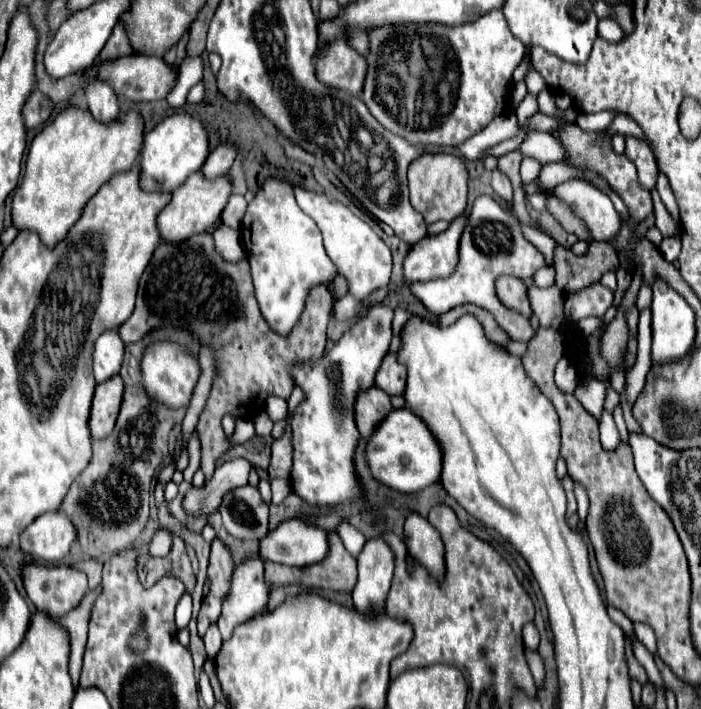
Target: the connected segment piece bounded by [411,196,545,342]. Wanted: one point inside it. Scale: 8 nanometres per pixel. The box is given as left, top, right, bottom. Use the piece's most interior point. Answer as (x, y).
(492, 244)

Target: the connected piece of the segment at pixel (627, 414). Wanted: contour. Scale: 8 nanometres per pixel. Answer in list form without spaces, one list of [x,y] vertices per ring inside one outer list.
[[[624,389],[620,395],[620,403],[623,410],[623,416],[627,425],[627,429],[630,432],[642,432],[640,426],[637,424],[637,421],[633,418],[631,407],[627,404],[626,390]]]

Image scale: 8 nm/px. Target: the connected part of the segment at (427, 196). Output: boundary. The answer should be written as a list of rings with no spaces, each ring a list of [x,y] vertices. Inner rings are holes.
[[[421,154],[409,166],[409,190],[411,190],[411,204],[417,212],[421,212],[427,224],[437,220],[451,222],[455,216],[463,214],[467,206],[467,182],[469,172],[461,158],[453,154]]]

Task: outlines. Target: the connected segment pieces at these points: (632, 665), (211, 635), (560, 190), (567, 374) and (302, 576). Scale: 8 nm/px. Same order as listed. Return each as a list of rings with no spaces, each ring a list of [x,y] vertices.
[[[625,640],[625,650],[627,650],[627,660],[629,660],[629,672],[631,672],[631,676],[633,676],[639,684],[651,684],[651,682],[649,682],[649,676],[647,676],[647,672],[645,672],[645,668],[635,660],[635,656],[633,656],[631,646],[629,646],[627,640]]]
[[[212,624],[203,636],[207,656],[215,658],[222,646],[222,638],[217,624]]]
[[[567,180],[567,182],[561,182],[559,186],[555,186],[555,188],[551,188],[549,192],[531,194],[531,196],[529,196],[529,202],[531,202],[533,210],[535,210],[535,212],[547,212],[549,196],[555,196],[555,198],[559,198],[561,202],[565,202],[565,204],[571,208],[571,212],[573,212],[579,220],[585,222],[587,232],[591,234],[593,240],[609,242],[609,240],[617,234],[617,230],[619,230],[619,214],[617,214],[615,206],[613,206],[611,198],[609,198],[605,192],[601,192],[599,188],[591,186],[589,182],[585,182],[585,180]]]
[[[561,358],[555,370],[555,384],[559,386],[561,392],[569,392],[573,394],[575,386],[579,384],[579,374],[577,368],[573,366],[573,362],[569,358]]]
[[[329,532],[329,554],[325,556],[325,560],[305,566],[305,568],[289,568],[289,566],[279,566],[273,562],[265,562],[264,578],[269,588],[273,586],[291,586],[291,584],[299,584],[305,588],[319,588],[319,590],[331,590],[331,592],[353,592],[353,586],[357,582],[357,570],[355,570],[357,558],[353,558],[337,532]]]

